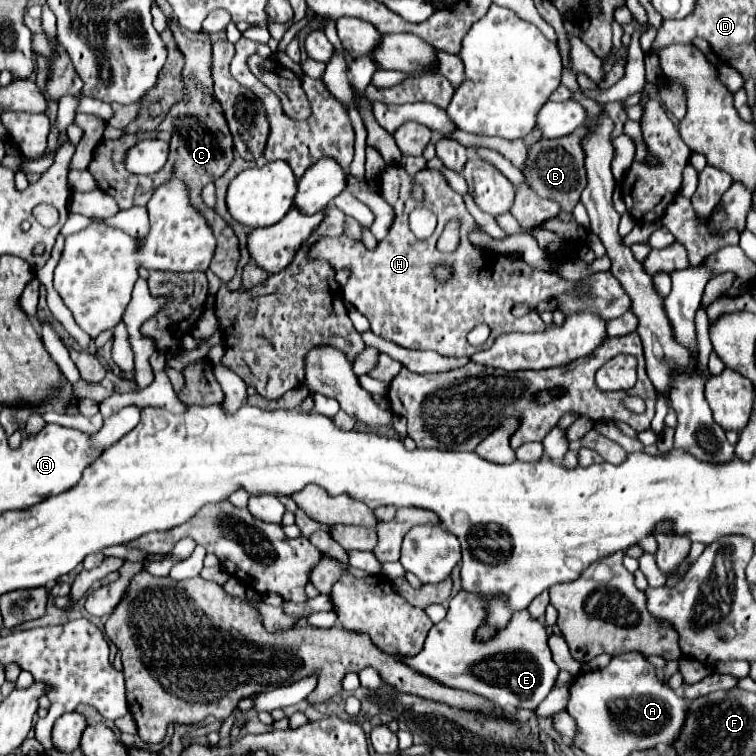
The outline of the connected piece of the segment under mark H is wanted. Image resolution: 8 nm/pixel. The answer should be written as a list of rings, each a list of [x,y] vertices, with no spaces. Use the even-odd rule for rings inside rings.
[[[394,164],[384,170],[378,184],[382,198],[394,208],[396,218],[388,236],[376,246],[376,250],[370,252],[362,242],[354,242],[348,236],[324,238],[310,250],[310,256],[314,260],[324,258],[332,264],[334,270],[352,270],[342,298],[356,306],[370,320],[370,330],[376,336],[382,336],[408,350],[434,350],[440,356],[454,358],[472,356],[480,350],[488,350],[500,334],[544,330],[546,324],[536,312],[524,318],[514,318],[512,308],[516,304],[524,302],[530,308],[536,308],[542,300],[556,298],[558,294],[576,288],[576,282],[568,282],[550,272],[538,272],[536,268],[528,266],[520,256],[474,250],[474,246],[468,242],[468,232],[476,228],[476,222],[468,214],[462,196],[448,186],[440,170],[422,170],[416,174],[416,178],[412,178],[406,174],[404,168]],[[414,182],[422,184],[426,192],[426,198],[422,202],[416,202],[410,196],[410,188]],[[418,206],[430,208],[438,218],[436,232],[426,240],[416,238],[408,228],[408,214]],[[452,218],[464,220],[464,236],[460,236],[458,250],[444,254],[438,252],[436,242],[444,226]],[[436,262],[448,262],[454,270],[454,278],[444,286],[432,282],[432,264]],[[478,324],[488,324],[492,334],[482,346],[470,346],[466,334]]]

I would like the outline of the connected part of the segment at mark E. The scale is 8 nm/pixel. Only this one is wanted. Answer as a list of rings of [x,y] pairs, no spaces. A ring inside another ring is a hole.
[[[460,590],[450,600],[446,618],[432,626],[432,630],[426,638],[424,650],[418,656],[402,658],[402,660],[408,666],[412,666],[414,670],[418,670],[420,674],[432,676],[434,680],[442,682],[444,686],[474,692],[478,696],[492,700],[500,708],[530,708],[530,710],[534,710],[548,696],[548,692],[554,688],[554,682],[558,676],[558,666],[554,664],[548,642],[546,642],[548,640],[546,628],[538,620],[534,620],[528,614],[528,610],[520,610],[520,612],[512,614],[510,622],[500,632],[496,632],[496,636],[492,636],[490,640],[476,640],[476,632],[482,628],[482,624],[486,620],[488,600],[492,600],[492,596],[476,596],[474,592]]]

